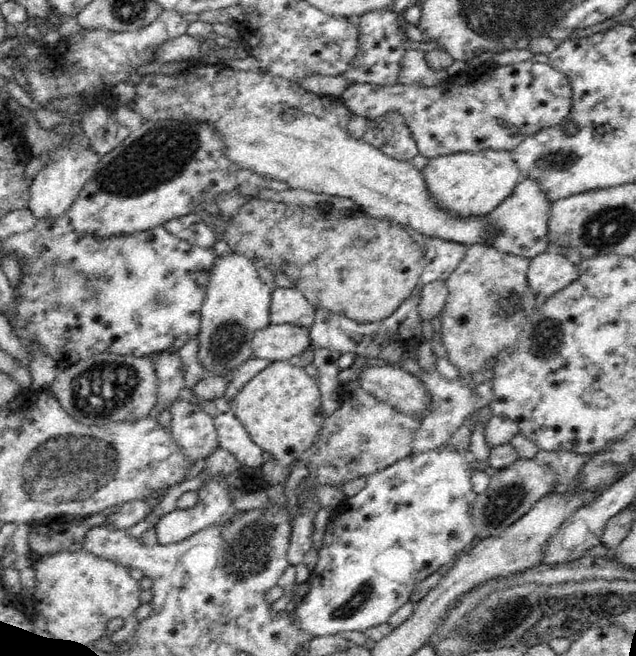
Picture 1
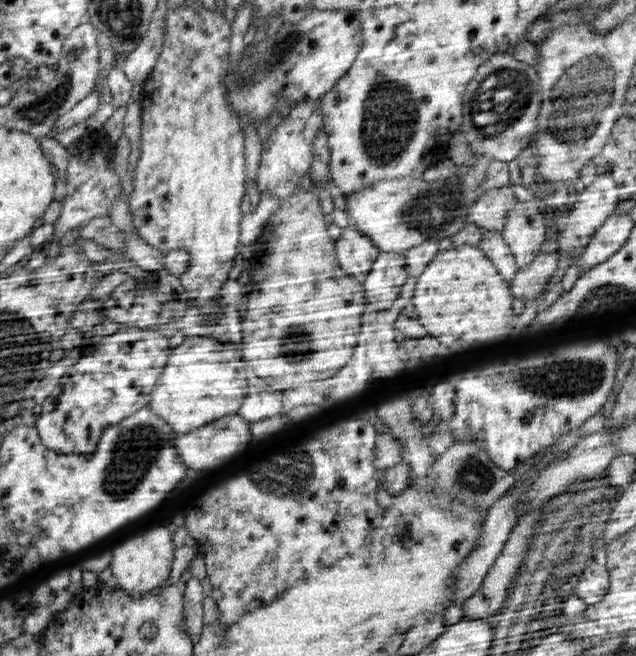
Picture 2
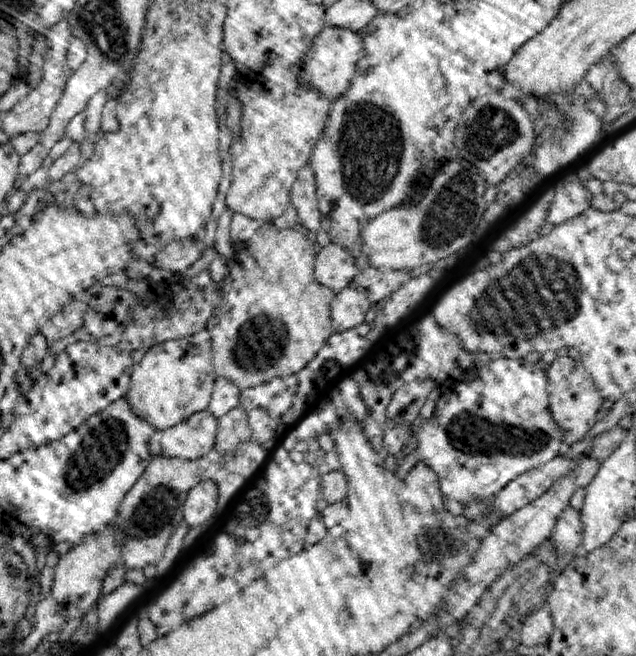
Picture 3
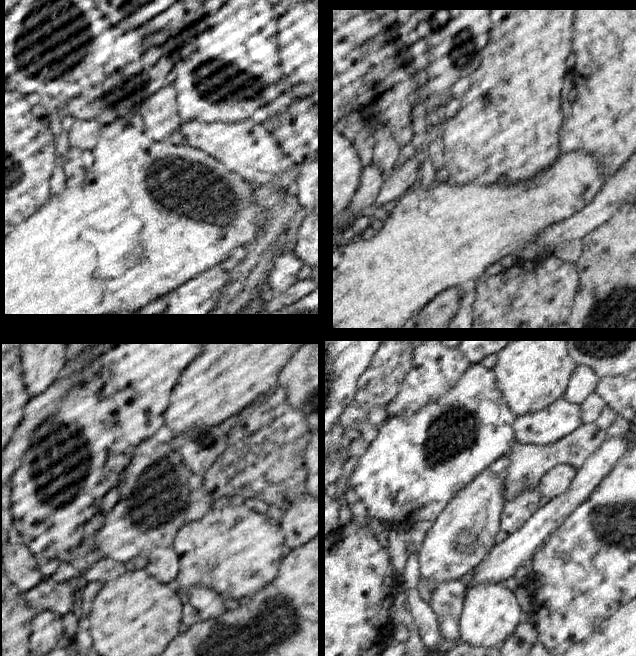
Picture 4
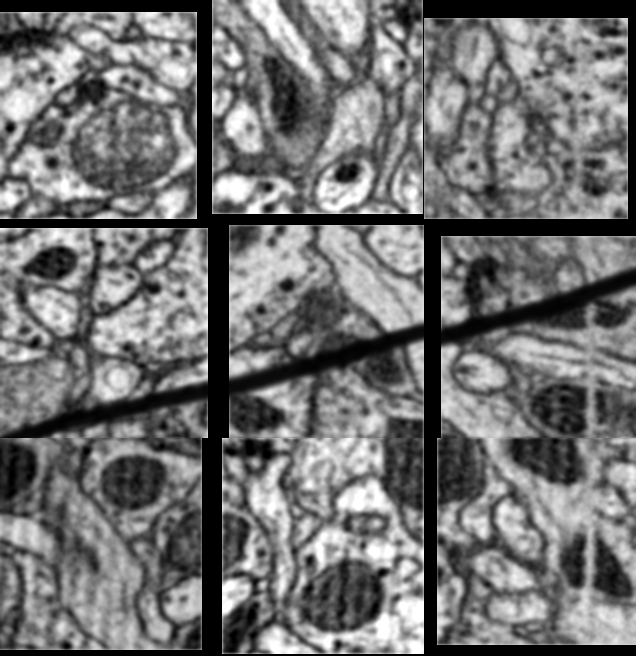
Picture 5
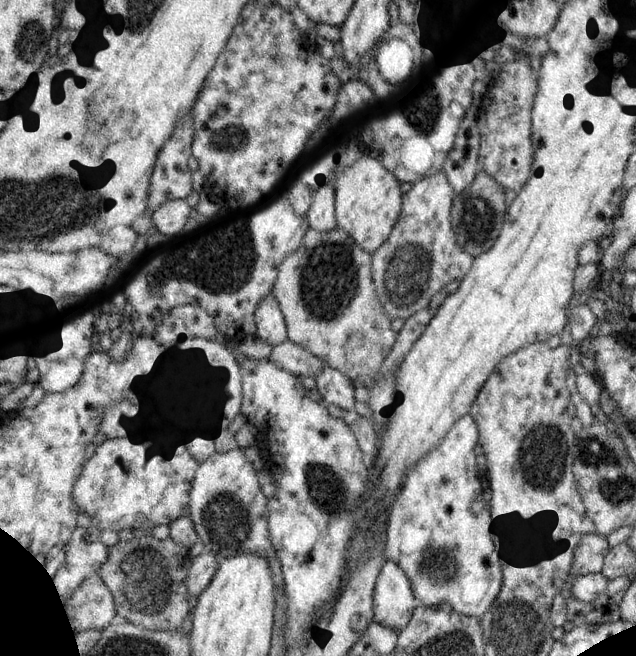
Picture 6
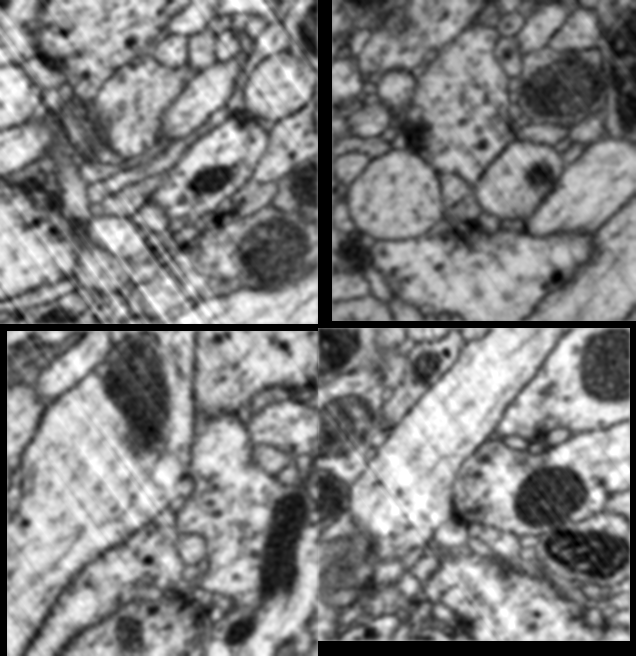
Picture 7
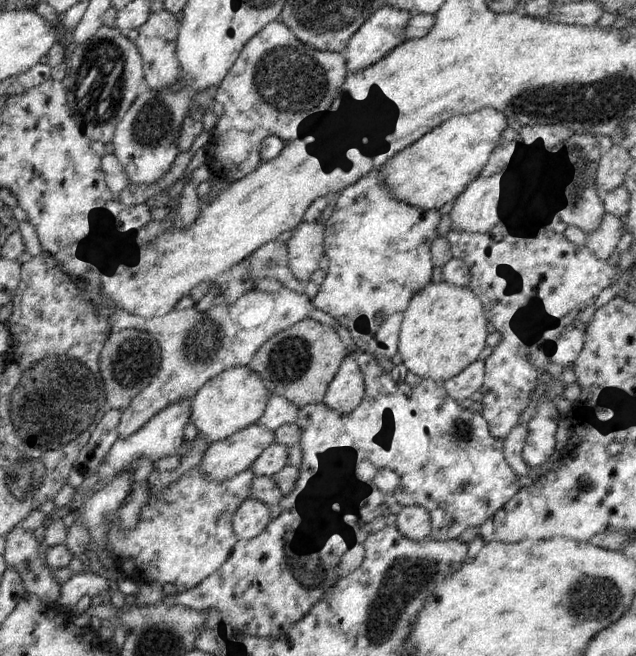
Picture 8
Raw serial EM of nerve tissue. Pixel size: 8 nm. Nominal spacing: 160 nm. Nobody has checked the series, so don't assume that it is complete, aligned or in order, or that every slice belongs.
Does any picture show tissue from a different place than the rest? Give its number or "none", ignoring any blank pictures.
5

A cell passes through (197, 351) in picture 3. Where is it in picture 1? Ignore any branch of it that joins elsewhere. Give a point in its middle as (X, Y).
(469, 186)

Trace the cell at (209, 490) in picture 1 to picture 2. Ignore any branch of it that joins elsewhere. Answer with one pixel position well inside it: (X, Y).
(615, 233)

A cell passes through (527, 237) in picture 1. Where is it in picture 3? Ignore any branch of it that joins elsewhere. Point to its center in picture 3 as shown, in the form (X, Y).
(197, 436)

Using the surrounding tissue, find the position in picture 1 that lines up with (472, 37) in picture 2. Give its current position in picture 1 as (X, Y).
(49, 350)

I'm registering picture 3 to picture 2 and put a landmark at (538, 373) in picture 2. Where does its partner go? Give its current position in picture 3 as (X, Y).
(500, 426)

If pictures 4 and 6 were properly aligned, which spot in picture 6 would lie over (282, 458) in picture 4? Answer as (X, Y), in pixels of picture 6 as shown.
(134, 597)

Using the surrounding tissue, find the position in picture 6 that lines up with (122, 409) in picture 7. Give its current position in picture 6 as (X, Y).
(14, 194)

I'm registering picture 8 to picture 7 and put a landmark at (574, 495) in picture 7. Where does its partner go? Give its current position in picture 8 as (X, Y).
(156, 100)

